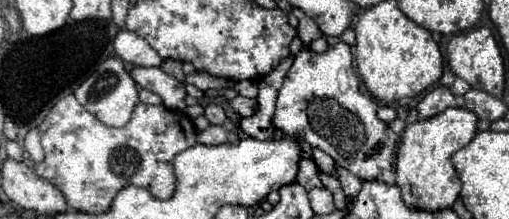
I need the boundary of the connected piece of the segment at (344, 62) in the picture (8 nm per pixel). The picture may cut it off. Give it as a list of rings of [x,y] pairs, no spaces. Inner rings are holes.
[[[339,42],[337,46],[331,46],[327,52],[317,54],[313,50],[301,50],[293,62],[293,66],[289,68],[283,86],[277,94],[277,106],[275,106],[275,114],[273,114],[273,128],[281,130],[283,134],[289,134],[293,138],[305,140],[311,148],[319,148],[323,152],[327,152],[339,166],[347,168],[351,174],[359,176],[361,180],[375,180],[381,170],[391,168],[393,164],[393,150],[395,150],[395,142],[397,136],[395,132],[377,118],[377,104],[369,94],[361,92],[359,86],[359,78],[353,70],[353,56],[351,56],[351,48],[343,42]]]

